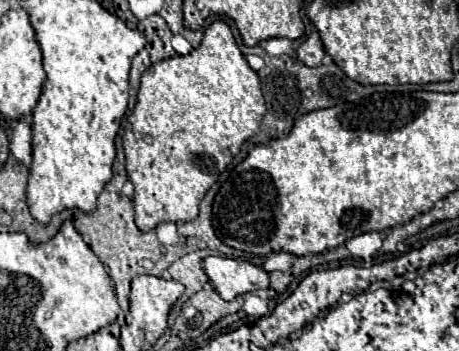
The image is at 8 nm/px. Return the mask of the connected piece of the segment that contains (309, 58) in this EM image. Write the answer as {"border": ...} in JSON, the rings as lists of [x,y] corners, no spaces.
{"border":[[[313,30],[309,34],[309,38],[297,48],[297,58],[301,58],[301,62],[305,66],[321,66],[321,60],[325,56],[325,50],[323,50],[323,44],[321,44],[321,38],[319,34]]]}

